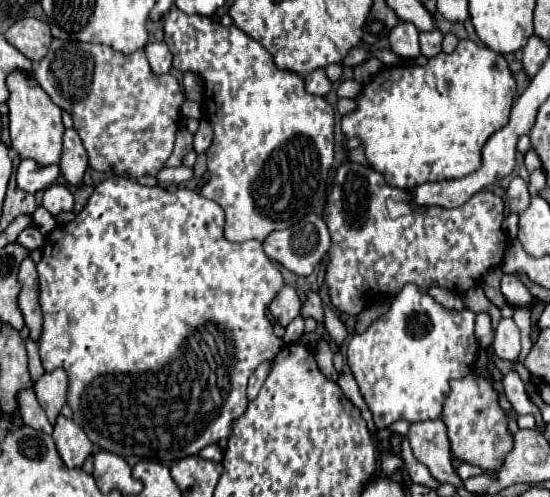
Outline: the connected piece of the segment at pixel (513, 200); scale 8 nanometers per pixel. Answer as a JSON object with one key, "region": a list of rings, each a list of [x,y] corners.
{"region":[[[513,178],[509,188],[507,188],[507,200],[511,212],[523,212],[529,206],[529,192],[527,192],[527,182],[523,178]]]}

